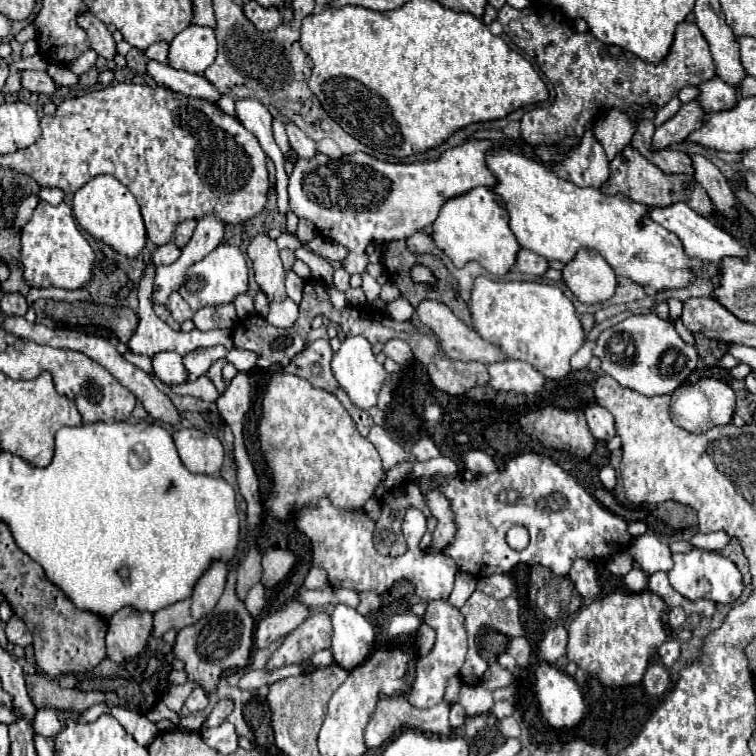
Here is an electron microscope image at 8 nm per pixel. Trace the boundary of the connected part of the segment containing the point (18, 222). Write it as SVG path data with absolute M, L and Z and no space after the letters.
M29 196L25 202L21 202L21 206L19 206L19 210L17 210L17 216L15 216L15 220L13 220L13 224L15 224L17 230L21 230L21 228L29 222L29 216L31 216L31 212L33 212L33 208L35 208L37 202L39 202L37 196Z

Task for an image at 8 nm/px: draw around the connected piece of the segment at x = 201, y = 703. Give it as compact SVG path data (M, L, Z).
M195 688L195 690L191 692L191 696L187 698L187 702L185 702L185 706L189 708L191 714L205 710L207 704L209 704L209 694L207 694L203 688Z

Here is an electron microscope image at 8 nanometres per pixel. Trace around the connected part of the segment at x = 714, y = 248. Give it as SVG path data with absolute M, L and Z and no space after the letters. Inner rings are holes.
M677 202L673 206L667 206L667 208L651 208L649 210L649 216L653 216L653 220L657 220L663 228L667 228L669 232L677 234L685 252L689 256L697 256L697 258L703 258L703 260L709 260L713 264L721 264L723 258L731 256L731 258L739 258L743 262L749 260L749 250L743 248L729 232L725 232L723 228L719 228L717 224L713 224L711 220L699 216L697 212L693 212L685 202Z

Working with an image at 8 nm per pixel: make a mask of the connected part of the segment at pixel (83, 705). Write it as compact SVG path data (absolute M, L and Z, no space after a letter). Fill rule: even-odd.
M33 674L27 676L27 692L35 704L35 708L55 708L55 710L75 710L85 712L87 708L105 702L103 692L81 692L75 688L61 688L55 680Z

